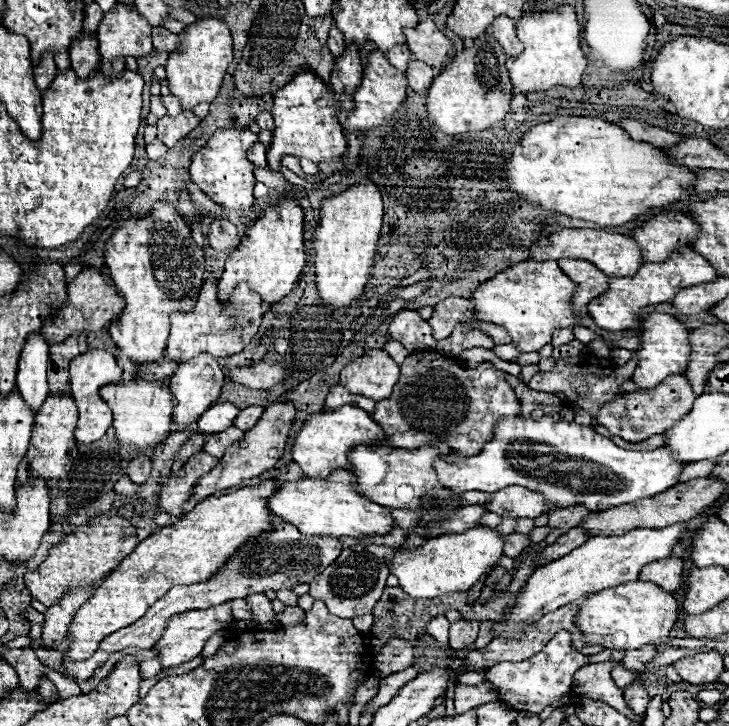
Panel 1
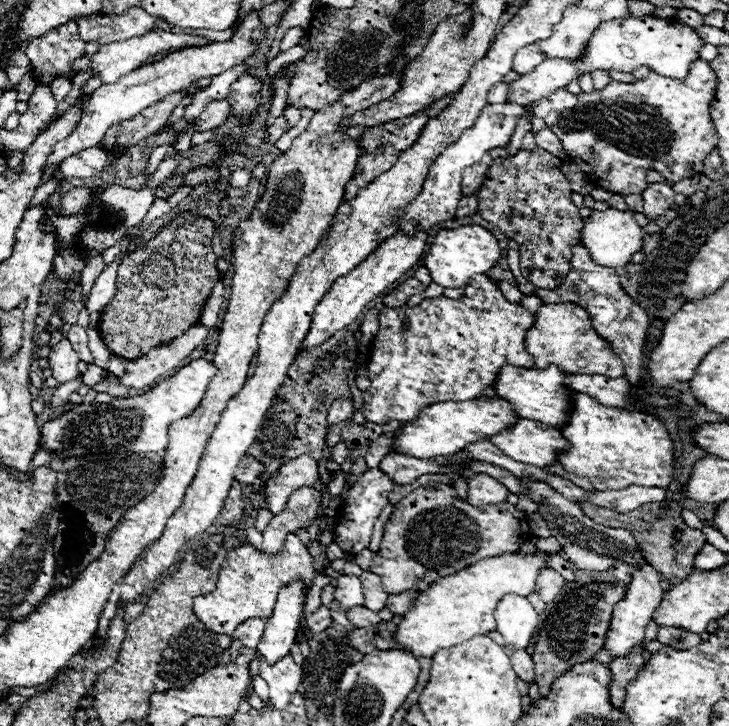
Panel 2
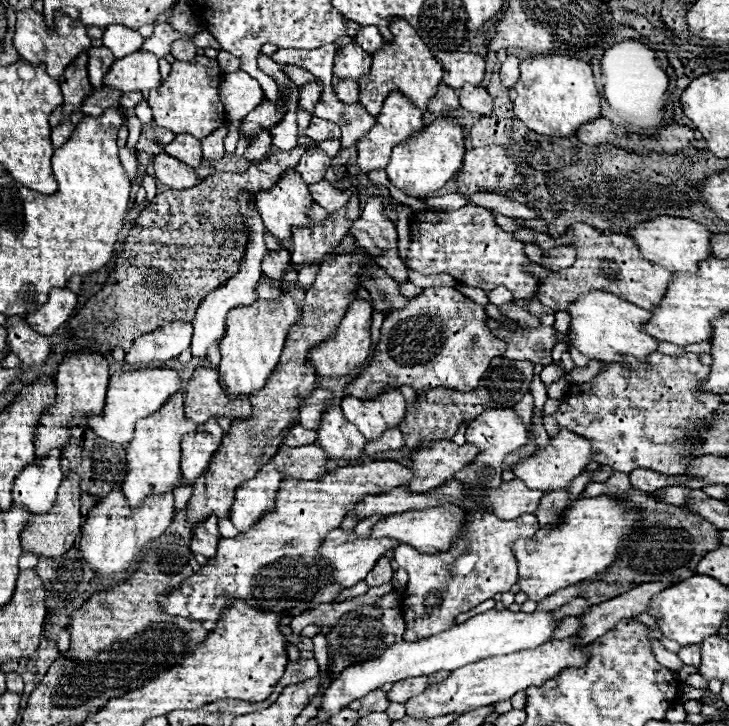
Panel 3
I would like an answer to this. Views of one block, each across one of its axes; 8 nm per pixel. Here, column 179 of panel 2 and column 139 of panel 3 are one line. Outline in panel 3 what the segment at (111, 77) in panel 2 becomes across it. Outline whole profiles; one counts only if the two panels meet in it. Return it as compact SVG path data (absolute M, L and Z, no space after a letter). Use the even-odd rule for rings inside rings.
M108 26L104 28L104 46L112 50L116 58L124 58L144 44L144 36L140 36L136 30L124 28L124 26Z

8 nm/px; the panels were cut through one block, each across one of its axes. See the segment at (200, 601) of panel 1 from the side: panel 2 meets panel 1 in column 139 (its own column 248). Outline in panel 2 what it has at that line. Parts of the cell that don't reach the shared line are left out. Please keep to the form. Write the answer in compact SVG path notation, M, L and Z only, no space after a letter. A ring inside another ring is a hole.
M246 620L240 624L240 628L232 634L232 640L240 640L246 648L256 648L262 632L264 632L266 620Z

